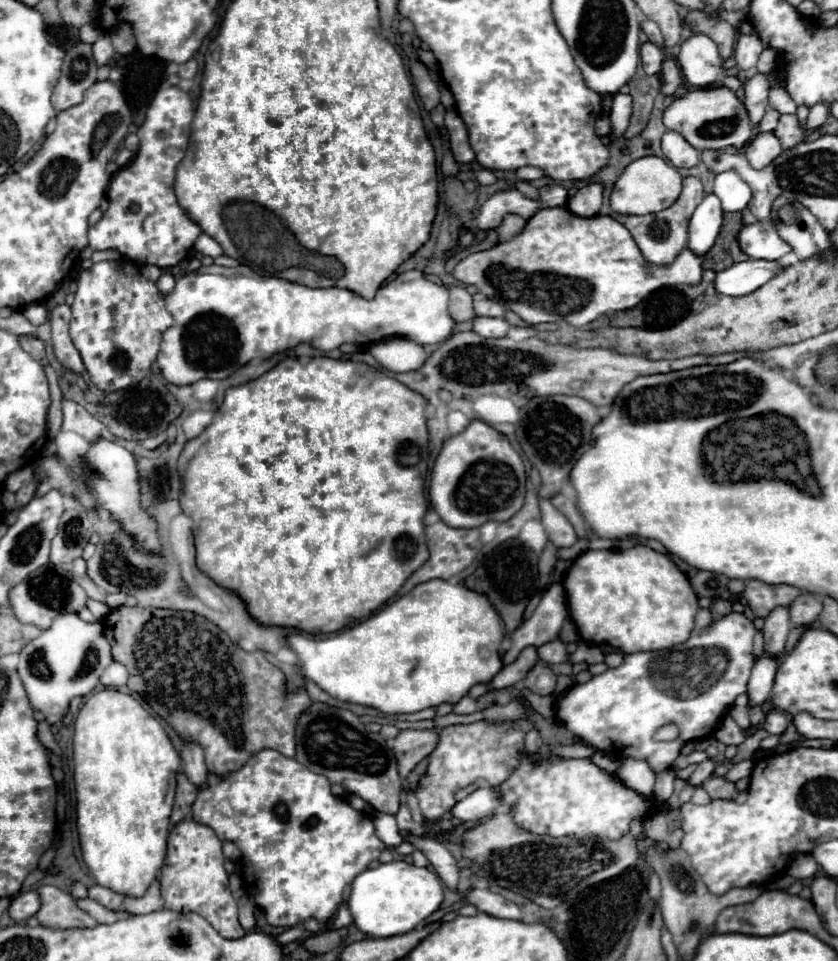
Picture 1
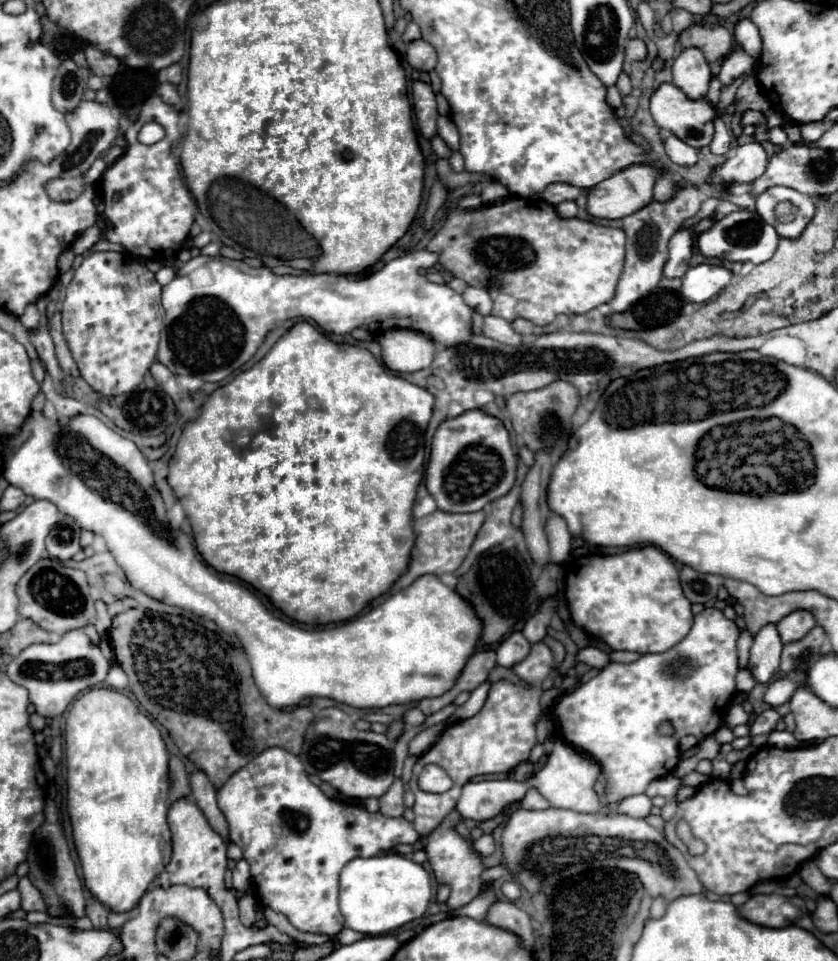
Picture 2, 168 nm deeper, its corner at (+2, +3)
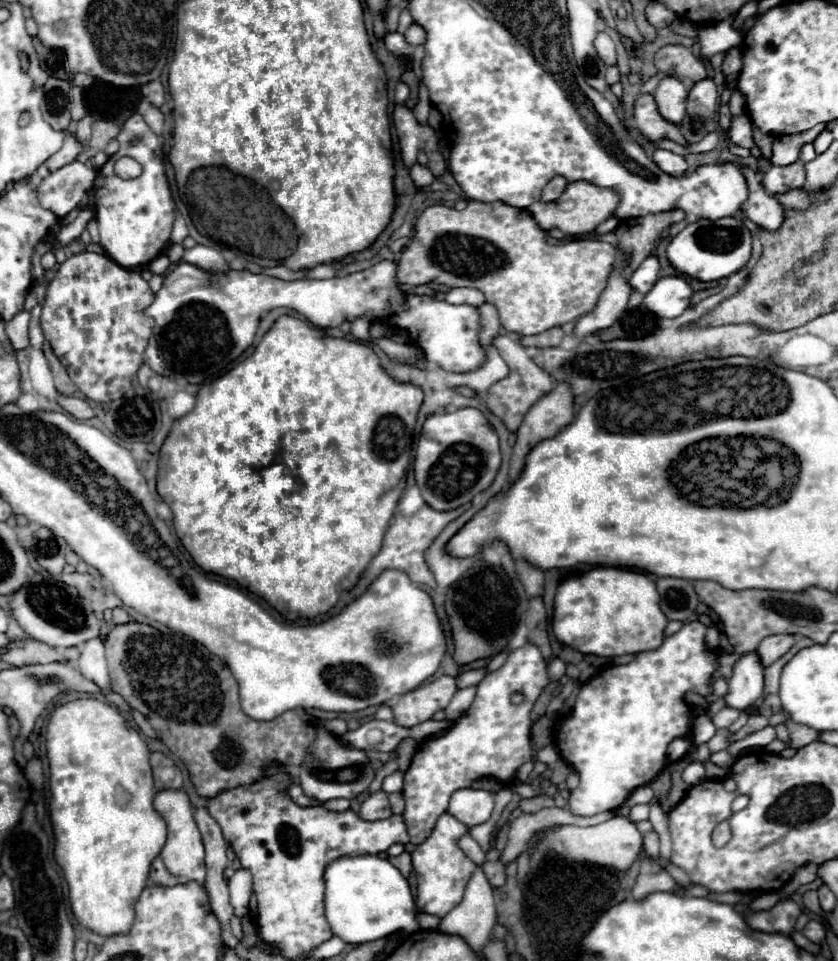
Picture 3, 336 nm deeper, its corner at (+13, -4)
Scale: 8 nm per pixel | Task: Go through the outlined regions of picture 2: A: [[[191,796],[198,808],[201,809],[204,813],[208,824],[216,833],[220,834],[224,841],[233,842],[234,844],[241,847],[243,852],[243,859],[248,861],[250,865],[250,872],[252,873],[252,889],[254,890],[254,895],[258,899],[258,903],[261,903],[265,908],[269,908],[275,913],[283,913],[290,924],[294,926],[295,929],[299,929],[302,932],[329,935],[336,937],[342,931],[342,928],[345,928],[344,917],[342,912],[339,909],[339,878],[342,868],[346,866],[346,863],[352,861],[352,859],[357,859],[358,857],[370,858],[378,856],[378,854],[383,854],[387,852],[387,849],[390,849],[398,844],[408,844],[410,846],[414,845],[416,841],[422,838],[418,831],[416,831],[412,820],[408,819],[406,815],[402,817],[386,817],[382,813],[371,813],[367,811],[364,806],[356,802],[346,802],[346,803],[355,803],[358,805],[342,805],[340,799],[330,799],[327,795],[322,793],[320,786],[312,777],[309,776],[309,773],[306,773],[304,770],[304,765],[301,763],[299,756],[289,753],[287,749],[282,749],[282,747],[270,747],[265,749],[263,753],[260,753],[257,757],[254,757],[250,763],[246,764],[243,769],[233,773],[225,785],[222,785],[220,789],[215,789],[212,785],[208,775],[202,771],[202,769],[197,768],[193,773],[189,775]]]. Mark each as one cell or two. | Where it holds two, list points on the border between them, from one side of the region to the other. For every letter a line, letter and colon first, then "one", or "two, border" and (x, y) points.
A: two, border (217, 790), (216, 803), (227, 823), (227, 837), (229, 841)

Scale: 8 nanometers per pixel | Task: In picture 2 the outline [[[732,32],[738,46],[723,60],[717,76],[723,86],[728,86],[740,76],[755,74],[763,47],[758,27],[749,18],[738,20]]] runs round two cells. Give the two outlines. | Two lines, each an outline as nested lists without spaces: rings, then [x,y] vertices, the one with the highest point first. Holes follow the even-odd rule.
[[[749,18],[738,20],[732,29],[735,41],[744,48],[744,52],[750,54],[754,59],[760,60],[763,47],[758,27],[754,26]]]
[[[738,44],[738,46],[731,50],[731,53],[724,58],[722,63],[722,69],[717,76],[721,85],[728,86],[740,76],[747,76],[755,74],[757,70],[757,59],[750,56],[749,53],[744,52],[744,48]]]

